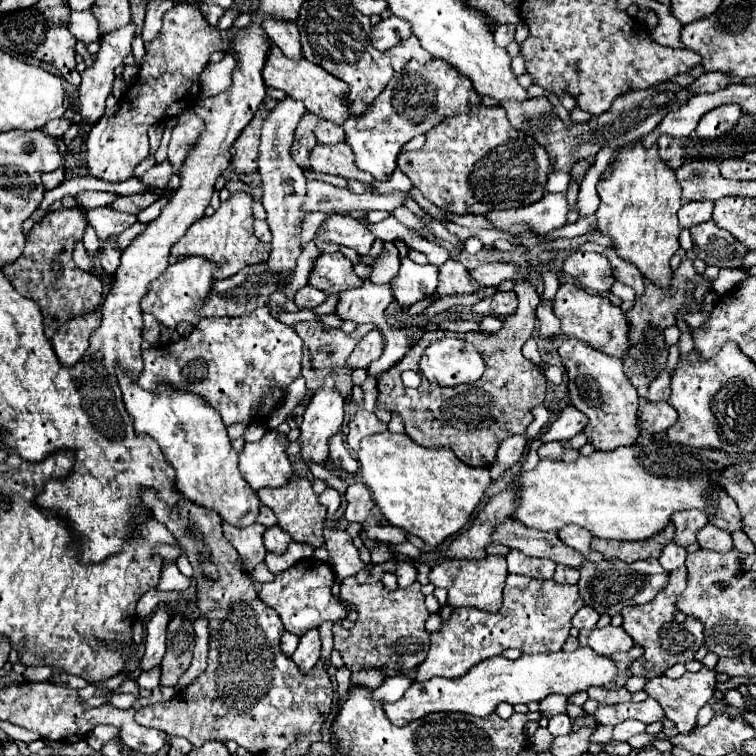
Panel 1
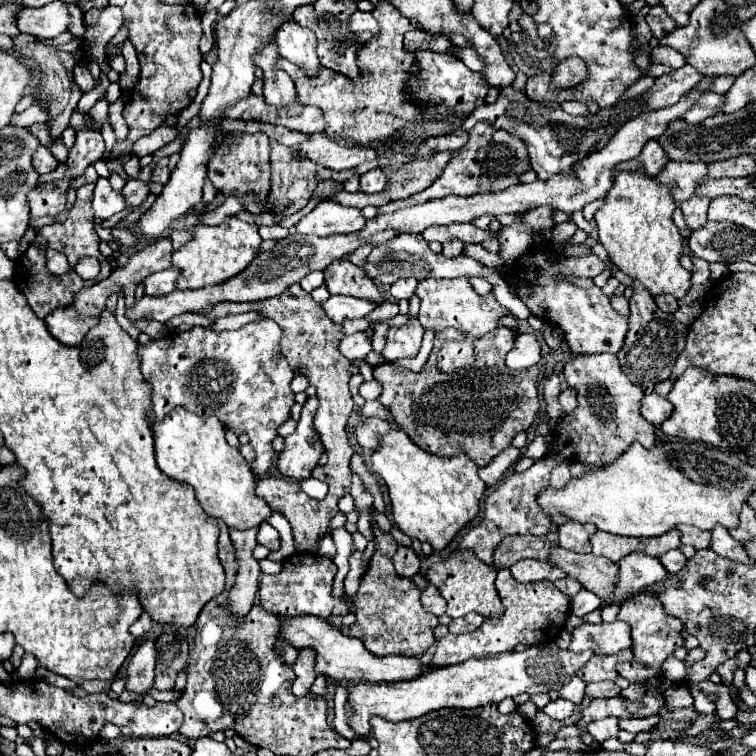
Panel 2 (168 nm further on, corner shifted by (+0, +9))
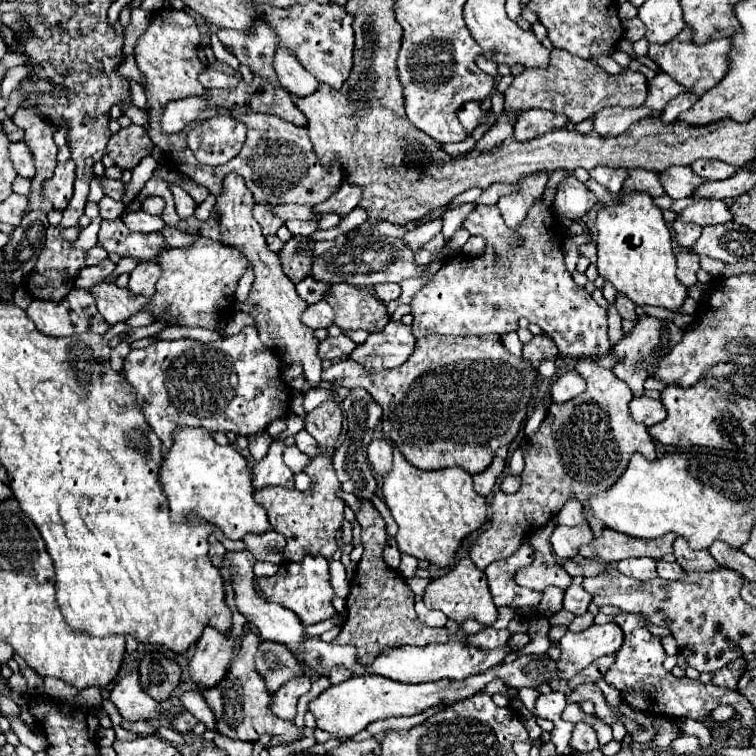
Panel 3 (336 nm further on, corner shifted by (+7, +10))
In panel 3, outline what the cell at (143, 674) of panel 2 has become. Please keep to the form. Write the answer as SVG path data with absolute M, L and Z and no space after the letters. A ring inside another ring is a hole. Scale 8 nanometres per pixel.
M129 672L111 690L111 702L119 708L123 720L155 720L161 714L159 702L143 692L139 672Z

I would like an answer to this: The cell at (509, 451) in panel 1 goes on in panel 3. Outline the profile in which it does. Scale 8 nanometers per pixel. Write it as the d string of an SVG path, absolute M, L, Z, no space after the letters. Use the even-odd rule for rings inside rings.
M495 456L495 458L493 458L493 462L489 464L489 468L487 468L487 470L483 470L483 472L479 472L479 474L475 474L475 476L473 476L475 490L477 490L479 494L487 496L487 494L489 494L489 492L495 488L497 478L501 476L503 468L505 468L505 460Z

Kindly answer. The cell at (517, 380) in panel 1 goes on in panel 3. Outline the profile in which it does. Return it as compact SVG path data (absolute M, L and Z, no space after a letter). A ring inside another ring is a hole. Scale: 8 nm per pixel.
M497 334L485 336L425 336L417 340L411 358L391 370L369 372L365 366L341 360L323 370L323 380L341 386L363 386L383 408L383 434L393 440L401 454L417 468L439 470L463 466L469 474L483 472L499 446L511 444L527 416L527 402L533 386L533 366L529 360L509 354Z

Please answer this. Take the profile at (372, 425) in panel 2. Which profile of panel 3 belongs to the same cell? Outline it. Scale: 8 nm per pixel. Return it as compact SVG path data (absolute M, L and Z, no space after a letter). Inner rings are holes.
M373 438L369 448L367 448L367 460L371 468L383 476L387 470L391 470L391 444L385 440Z

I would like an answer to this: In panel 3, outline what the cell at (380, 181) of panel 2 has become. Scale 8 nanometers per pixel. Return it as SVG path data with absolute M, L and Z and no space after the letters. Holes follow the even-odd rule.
M343 180L335 194L331 194L325 202L317 204L317 208L313 210L315 212L313 218L319 220L323 212L337 212L337 214L345 216L361 202L361 198L363 198L363 186L355 186L347 180Z

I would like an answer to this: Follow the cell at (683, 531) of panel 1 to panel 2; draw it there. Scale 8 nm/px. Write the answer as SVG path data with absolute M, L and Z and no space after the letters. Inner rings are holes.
M678 525L682 533L682 545L692 545L696 551L710 549L710 531L700 531L698 527Z

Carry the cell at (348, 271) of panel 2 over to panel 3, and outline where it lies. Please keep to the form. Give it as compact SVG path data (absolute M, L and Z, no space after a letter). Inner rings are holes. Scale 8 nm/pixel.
M345 282L329 284L325 300L333 306L333 310L335 310L335 324L339 328L343 328L343 330L363 328L363 330L369 330L369 332L379 332L389 322L389 314L387 314L385 304L381 300L377 300L373 296L373 292L367 290L367 288L359 288L359 286L345 284Z

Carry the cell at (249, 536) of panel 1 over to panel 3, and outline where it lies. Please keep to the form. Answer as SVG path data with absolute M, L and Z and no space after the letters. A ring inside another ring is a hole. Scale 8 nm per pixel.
M225 580L225 604L233 612L233 624L231 624L229 632L225 634L213 626L205 626L205 630L197 642L195 656L189 662L191 680L199 682L203 686L215 686L223 678L227 666L233 660L235 640L243 634L243 628L247 622L245 616L235 606L235 592L227 580Z

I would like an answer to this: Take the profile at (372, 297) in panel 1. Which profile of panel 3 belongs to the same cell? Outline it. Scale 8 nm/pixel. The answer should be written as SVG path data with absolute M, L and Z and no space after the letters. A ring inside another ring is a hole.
M325 300L311 304L303 312L303 324L311 326L311 328L329 328L333 324L333 320L335 320L335 310Z

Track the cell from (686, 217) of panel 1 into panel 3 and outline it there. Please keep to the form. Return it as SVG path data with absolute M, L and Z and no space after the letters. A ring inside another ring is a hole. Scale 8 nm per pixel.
M681 220L673 222L673 230L675 230L675 236L677 236L677 242L681 246L685 246L685 248L691 248L695 244L695 240L699 238L699 234L701 234L701 226L699 224L681 222Z

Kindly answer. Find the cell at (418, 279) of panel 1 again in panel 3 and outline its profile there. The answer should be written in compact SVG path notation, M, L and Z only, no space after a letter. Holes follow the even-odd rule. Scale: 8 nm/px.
M379 284L375 286L375 294L381 302L391 302L401 294L401 286L399 284Z

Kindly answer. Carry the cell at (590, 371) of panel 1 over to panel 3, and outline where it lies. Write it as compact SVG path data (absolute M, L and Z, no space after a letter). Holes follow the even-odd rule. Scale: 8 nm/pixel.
M581 358L575 364L575 372L587 382L587 390L563 404L551 404L541 428L521 446L525 452L525 470L521 474L523 482L515 494L495 492L491 498L491 526L477 536L469 548L469 556L477 568L485 568L495 560L509 558L525 538L543 528L575 494L585 508L585 516L599 534L605 526L591 518L587 510L587 494L607 490L619 472L627 468L633 452L641 452L649 460L655 460L655 444L647 432L647 426L633 422L629 412L629 402L633 398L631 388L615 378L615 374L601 366L597 360Z

